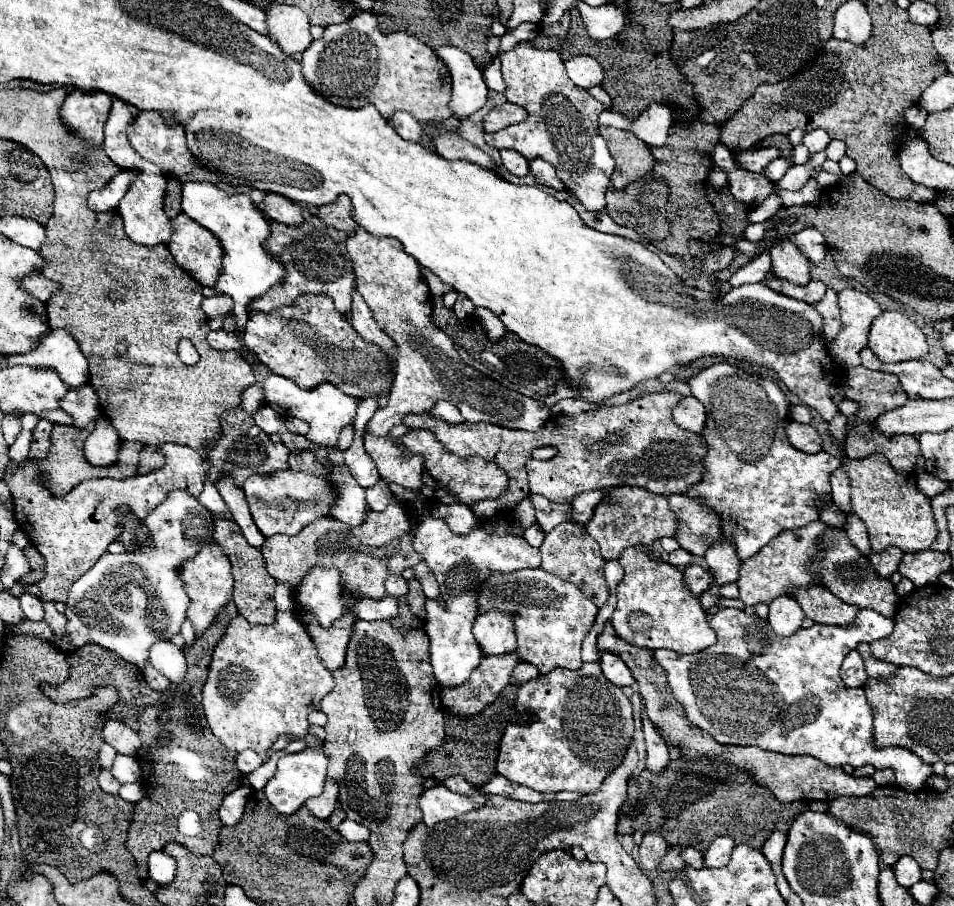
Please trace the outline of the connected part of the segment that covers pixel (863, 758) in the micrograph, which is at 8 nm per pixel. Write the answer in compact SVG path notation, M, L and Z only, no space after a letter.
M719 608L707 614L709 626L717 632L715 646L701 650L697 654L677 654L671 650L655 650L657 662L669 678L671 696L679 700L685 708L689 722L699 726L703 732L711 734L721 744L729 746L759 746L763 750L781 754L809 754L827 766L851 764L855 768L873 764L875 768L893 768L897 786L915 792L933 774L933 766L927 766L917 754L903 748L883 748L875 750L873 738L873 714L863 688L843 686L839 678L839 666L847 652L851 652L859 642L879 640L879 632L873 632L873 612L861 610L857 622L851 626L825 626L813 624L811 628L801 628L789 638L777 636L767 620L753 618L737 608Z

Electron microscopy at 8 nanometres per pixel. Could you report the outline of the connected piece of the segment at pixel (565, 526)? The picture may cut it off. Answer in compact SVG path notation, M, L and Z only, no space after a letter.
M563 522L559 524L555 530L551 530L543 544L541 544L541 554L543 554L543 562L541 568L549 574L555 574L557 578L563 578L575 586L579 586L579 590L595 604L595 606L603 606L609 598L609 588L603 576L603 566L605 560L599 554L599 544L587 534L585 526L581 524L571 524L571 522Z

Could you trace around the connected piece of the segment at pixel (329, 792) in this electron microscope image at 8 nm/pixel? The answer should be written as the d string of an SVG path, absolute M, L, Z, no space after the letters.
M327 778L325 782L325 788L323 788L323 794L315 796L315 798L309 798L305 802L305 806L309 808L309 812L321 820L327 820L331 816L331 812L335 810L335 802L337 802L337 782Z

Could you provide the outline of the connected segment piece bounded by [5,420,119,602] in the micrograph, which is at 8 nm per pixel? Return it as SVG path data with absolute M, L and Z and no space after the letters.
M39 420L33 430L31 452L25 462L9 462L5 472L5 482L13 494L17 524L37 550L45 558L45 576L35 586L39 588L39 598L43 602L67 602L67 588L85 574L107 546L117 538L117 526L109 528L109 514L117 514L119 508L119 480L99 482L87 480L81 486L75 486L67 496L55 498L45 488L39 486L39 468L35 466L35 458L43 458L49 444L53 424L47 420Z

